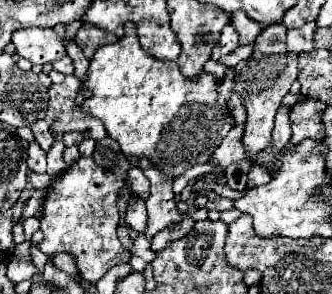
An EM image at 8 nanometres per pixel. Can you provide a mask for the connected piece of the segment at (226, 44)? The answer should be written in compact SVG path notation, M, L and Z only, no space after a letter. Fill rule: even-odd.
M227 24L225 28L223 28L223 34L221 34L223 38L221 38L221 42L213 48L213 60L219 60L221 56L225 56L225 54L229 54L229 52L233 52L237 46L239 46L239 36L237 36L237 32L235 32L235 28L231 26L231 24Z

